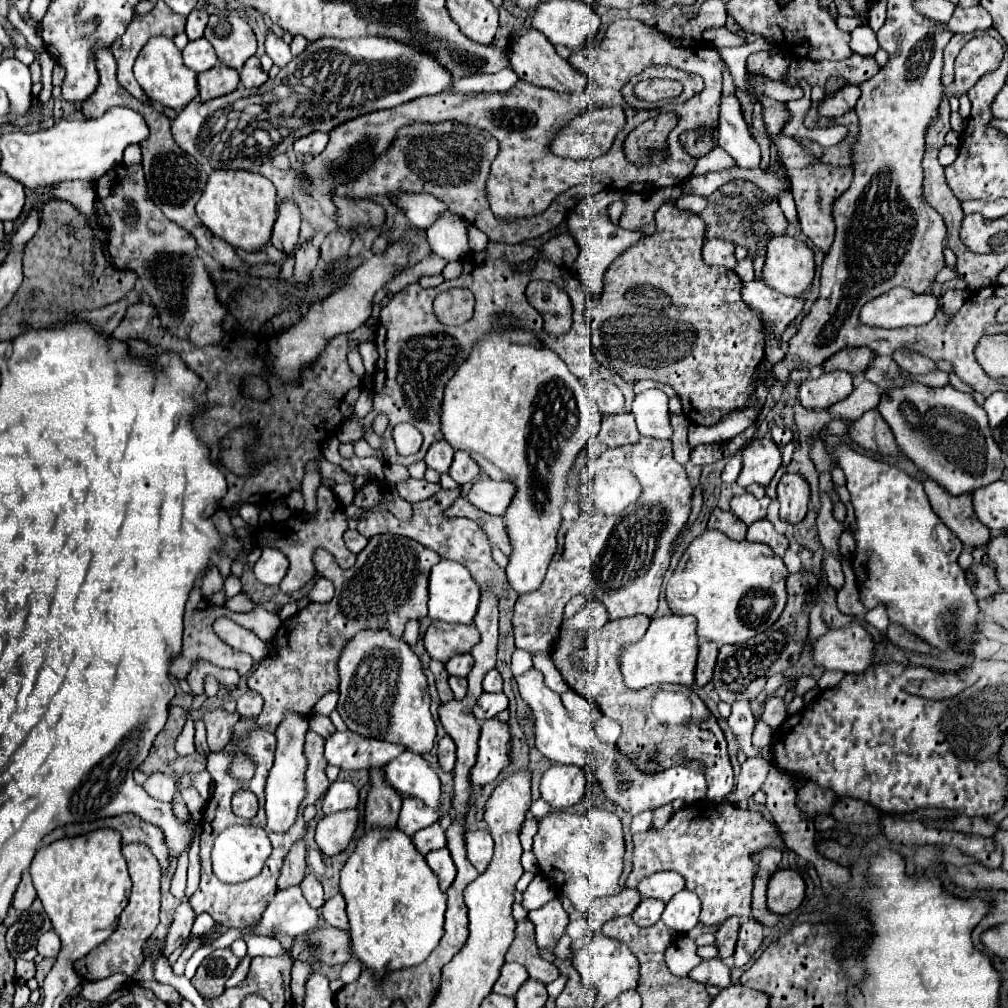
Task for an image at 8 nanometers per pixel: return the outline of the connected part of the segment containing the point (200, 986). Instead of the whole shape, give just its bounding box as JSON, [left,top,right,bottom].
[191,948,239,1000]

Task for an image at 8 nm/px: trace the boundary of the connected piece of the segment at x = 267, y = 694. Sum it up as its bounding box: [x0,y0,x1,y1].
[249,534,439,734]

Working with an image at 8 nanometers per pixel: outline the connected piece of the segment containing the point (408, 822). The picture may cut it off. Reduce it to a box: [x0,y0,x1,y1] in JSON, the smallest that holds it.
[399,798,439,836]

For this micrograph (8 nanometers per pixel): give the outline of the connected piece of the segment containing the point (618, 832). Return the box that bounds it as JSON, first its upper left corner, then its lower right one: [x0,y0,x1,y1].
[533,810,625,912]

